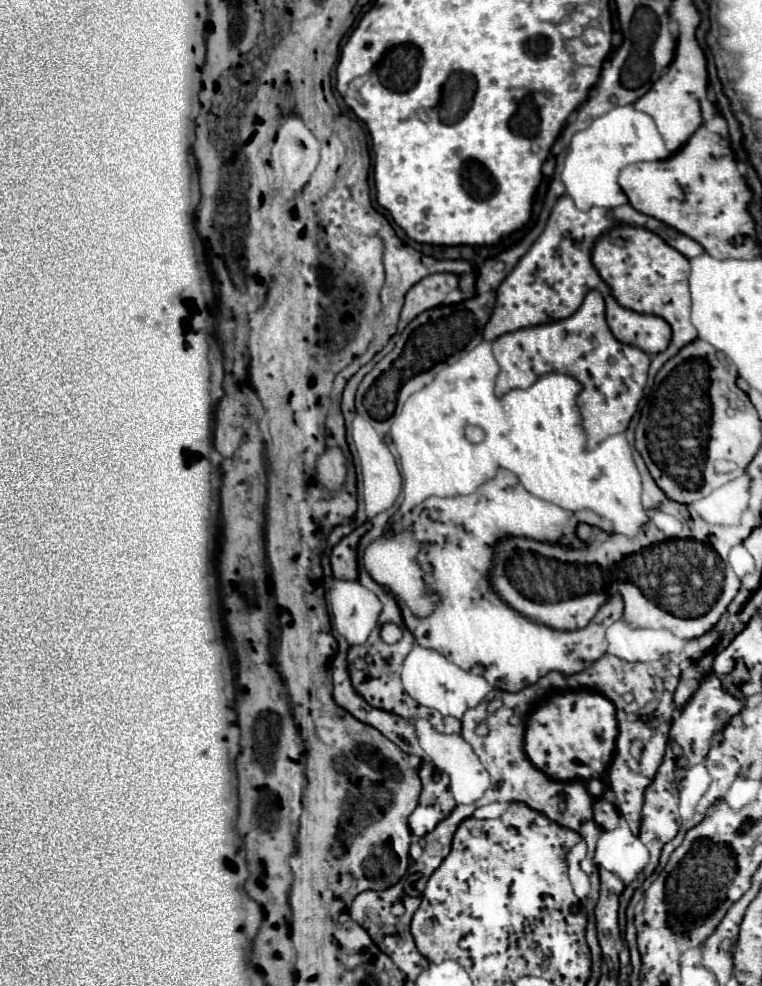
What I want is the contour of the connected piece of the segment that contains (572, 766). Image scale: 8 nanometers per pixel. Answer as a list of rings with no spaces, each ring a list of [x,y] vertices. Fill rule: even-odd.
[[[568,690],[562,694],[552,694],[546,702],[540,702],[532,708],[528,722],[526,722],[526,754],[532,760],[532,764],[546,772],[554,780],[588,780],[594,776],[602,776],[608,768],[612,756],[614,756],[614,742],[618,736],[618,724],[616,724],[616,708],[608,698],[602,694],[596,694],[596,690]]]

